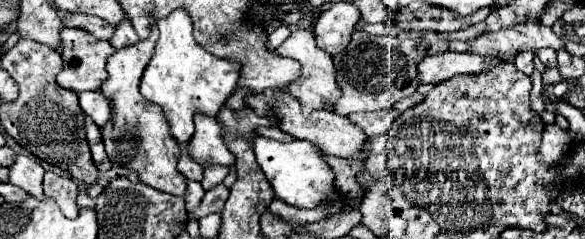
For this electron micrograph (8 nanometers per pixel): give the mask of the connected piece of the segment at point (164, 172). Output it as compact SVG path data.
M151 17L151 33L147 39L119 49L115 55L107 59L107 73L109 77L101 85L101 93L107 97L111 105L111 121L101 127L105 151L109 161L117 167L125 167L141 175L141 181L157 191L165 191L171 195L183 195L187 187L187 179L177 169L179 159L179 145L171 137L169 121L163 115L163 109L151 101L147 101L139 93L141 75L153 55L159 31L155 17Z

